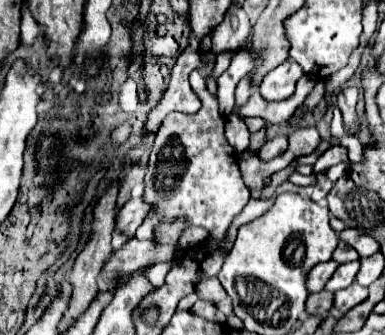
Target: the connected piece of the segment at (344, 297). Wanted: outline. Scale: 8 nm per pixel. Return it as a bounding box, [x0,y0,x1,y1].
[333,284,367,312]

